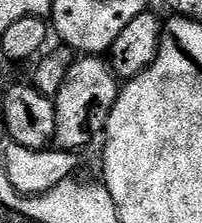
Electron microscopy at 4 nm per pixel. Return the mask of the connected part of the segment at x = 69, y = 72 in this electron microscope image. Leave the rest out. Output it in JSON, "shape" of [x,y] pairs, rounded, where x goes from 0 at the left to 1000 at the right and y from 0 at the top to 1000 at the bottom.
{"shape":[[[396,251],[351,296],[327,296],[292,368],[292,404],[262,426],[272,462],[272,623],[267,646],[307,673],[411,677],[470,610],[505,601],[540,552],[540,516],[559,498],[559,462],[579,462],[594,368],[550,323],[545,287],[505,251]]]}

